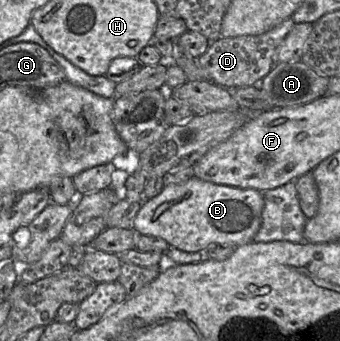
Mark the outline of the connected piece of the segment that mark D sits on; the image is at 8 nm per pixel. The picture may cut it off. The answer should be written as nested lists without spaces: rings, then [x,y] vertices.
[[[290,17],[260,35],[218,38],[210,43],[207,51],[198,58],[198,62],[208,73],[211,82],[229,90],[259,84],[275,66],[277,49],[294,24]]]

